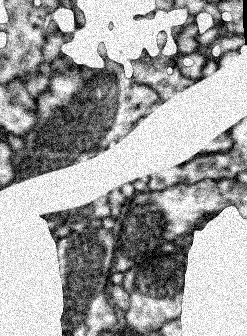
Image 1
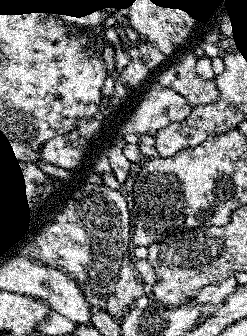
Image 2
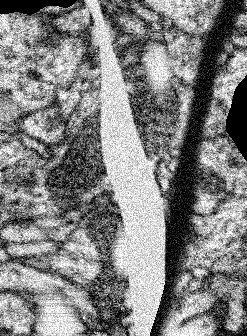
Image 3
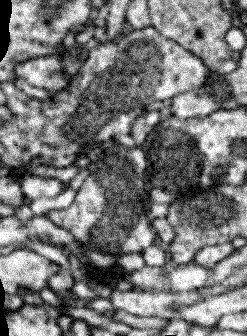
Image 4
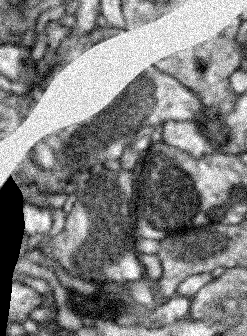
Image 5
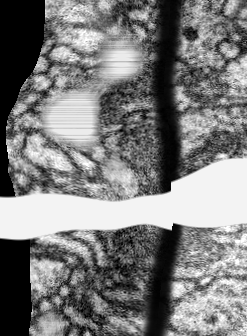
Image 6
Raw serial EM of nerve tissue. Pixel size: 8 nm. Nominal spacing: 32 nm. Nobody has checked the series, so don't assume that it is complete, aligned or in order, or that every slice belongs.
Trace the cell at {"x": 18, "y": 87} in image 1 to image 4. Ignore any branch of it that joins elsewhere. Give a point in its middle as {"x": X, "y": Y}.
{"x": 47, "y": 72}

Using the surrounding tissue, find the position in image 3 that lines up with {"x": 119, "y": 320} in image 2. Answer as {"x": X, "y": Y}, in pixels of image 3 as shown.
{"x": 125, "y": 328}

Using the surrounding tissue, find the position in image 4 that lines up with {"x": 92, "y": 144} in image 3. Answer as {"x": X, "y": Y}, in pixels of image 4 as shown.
{"x": 105, "y": 95}

